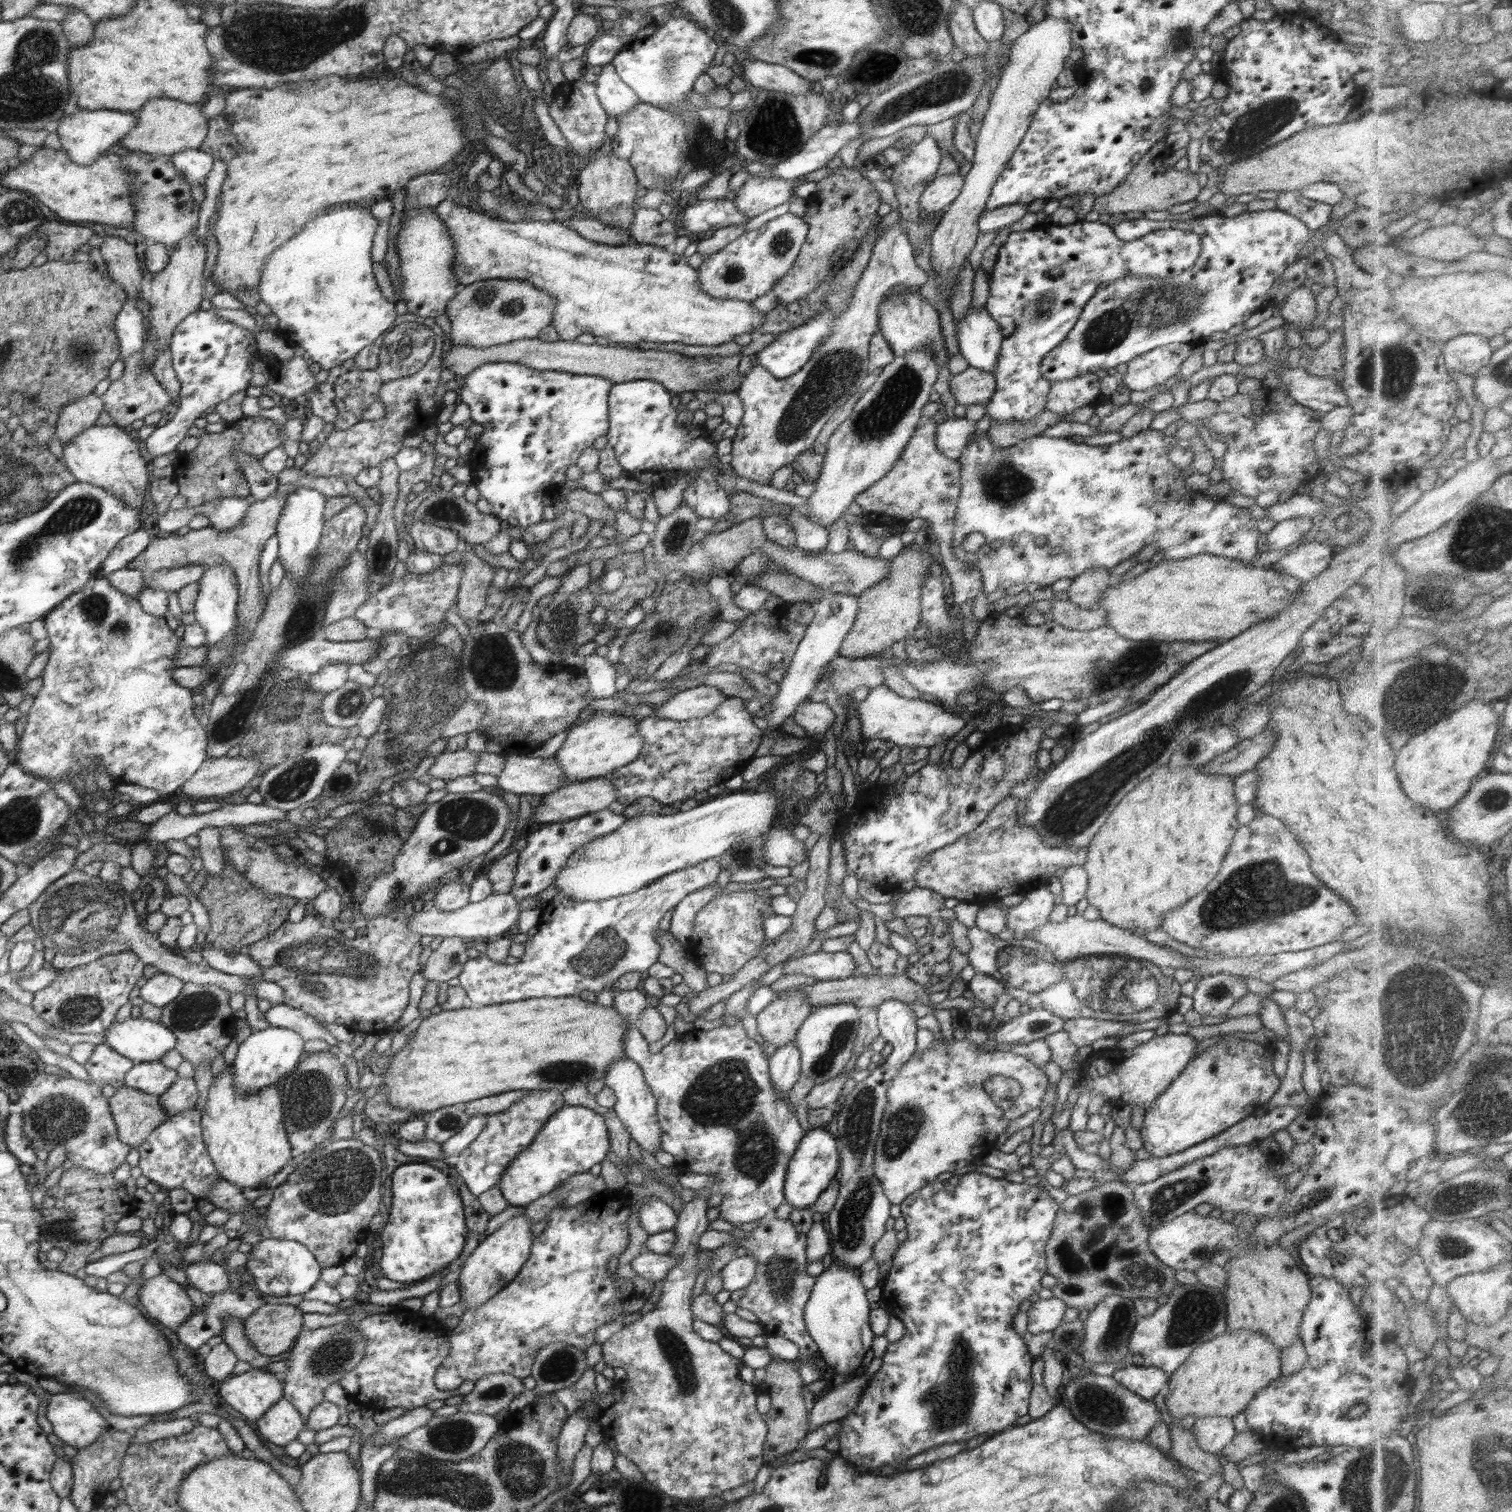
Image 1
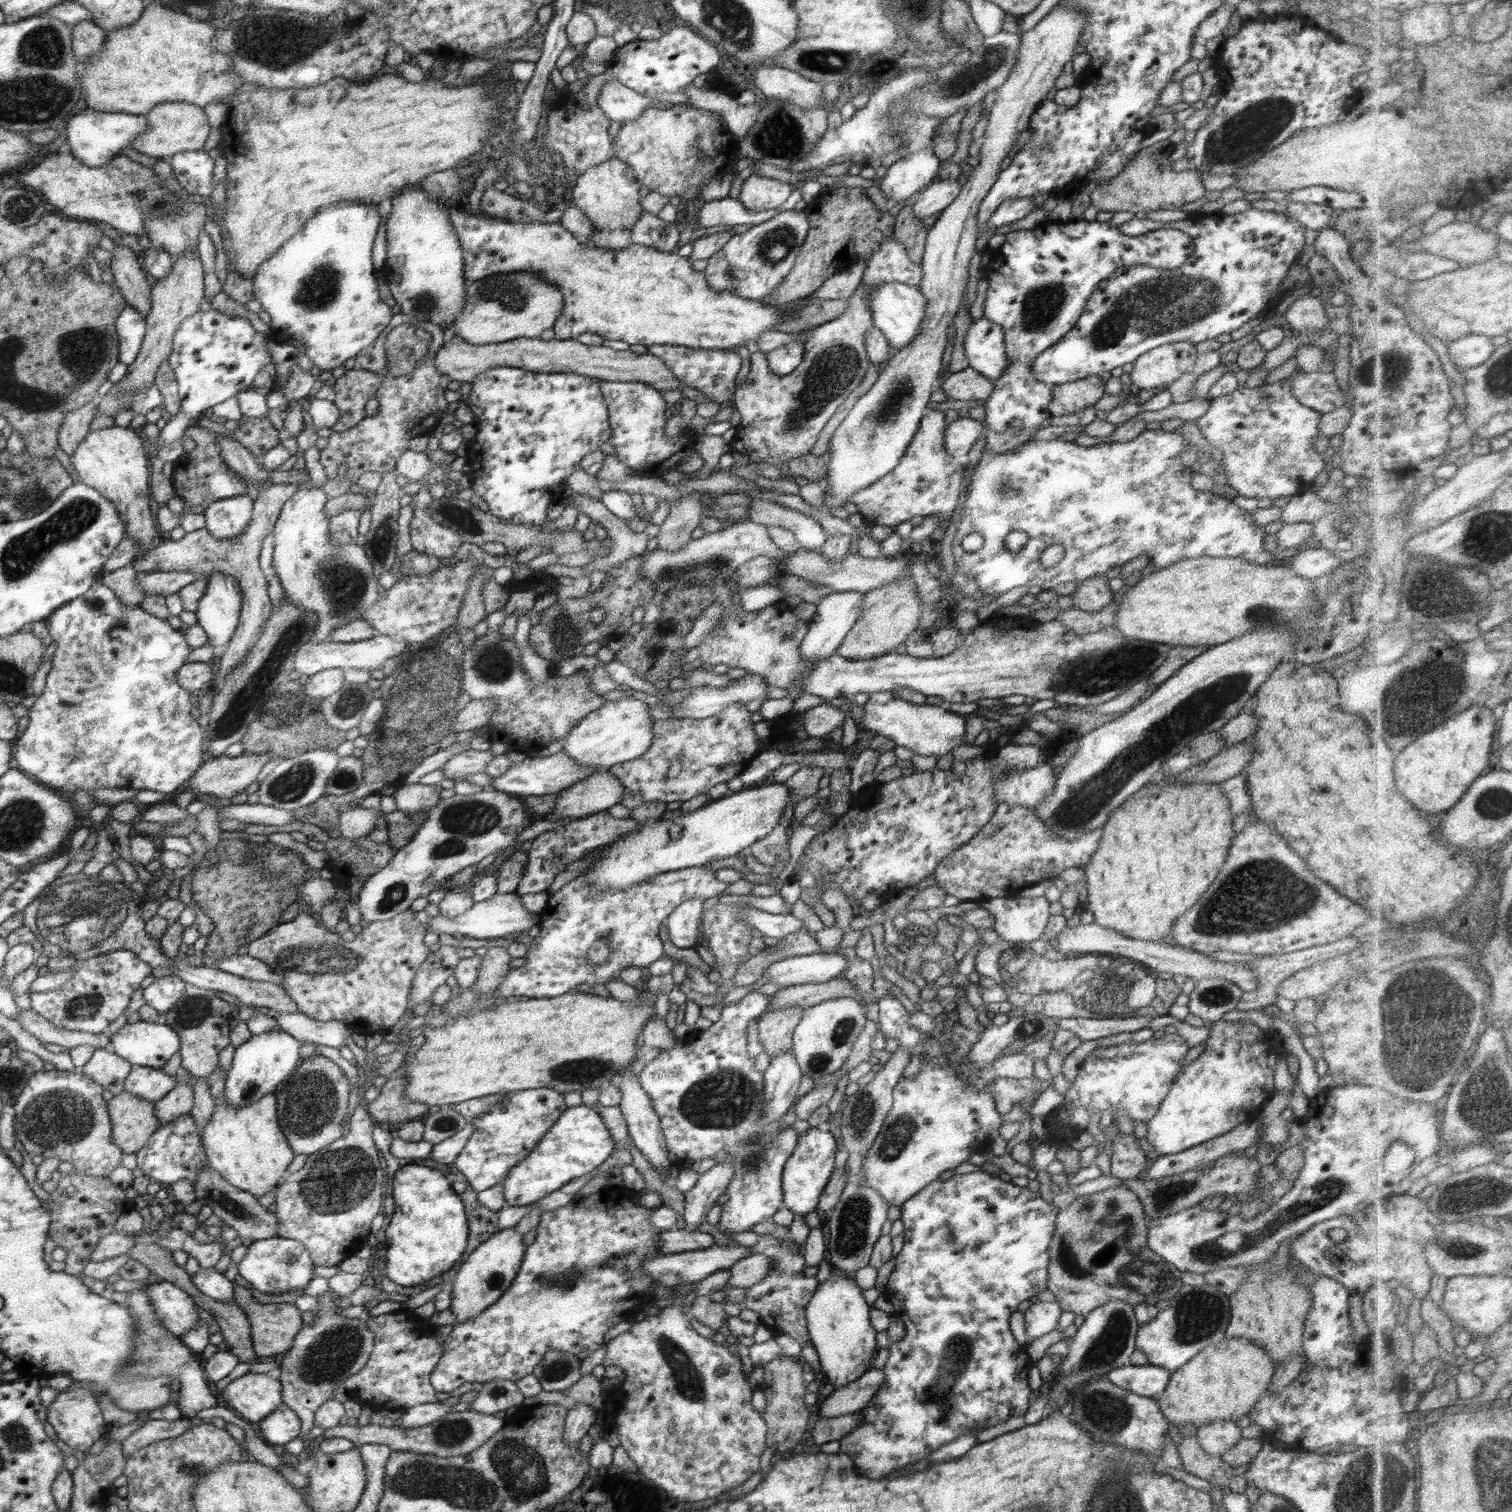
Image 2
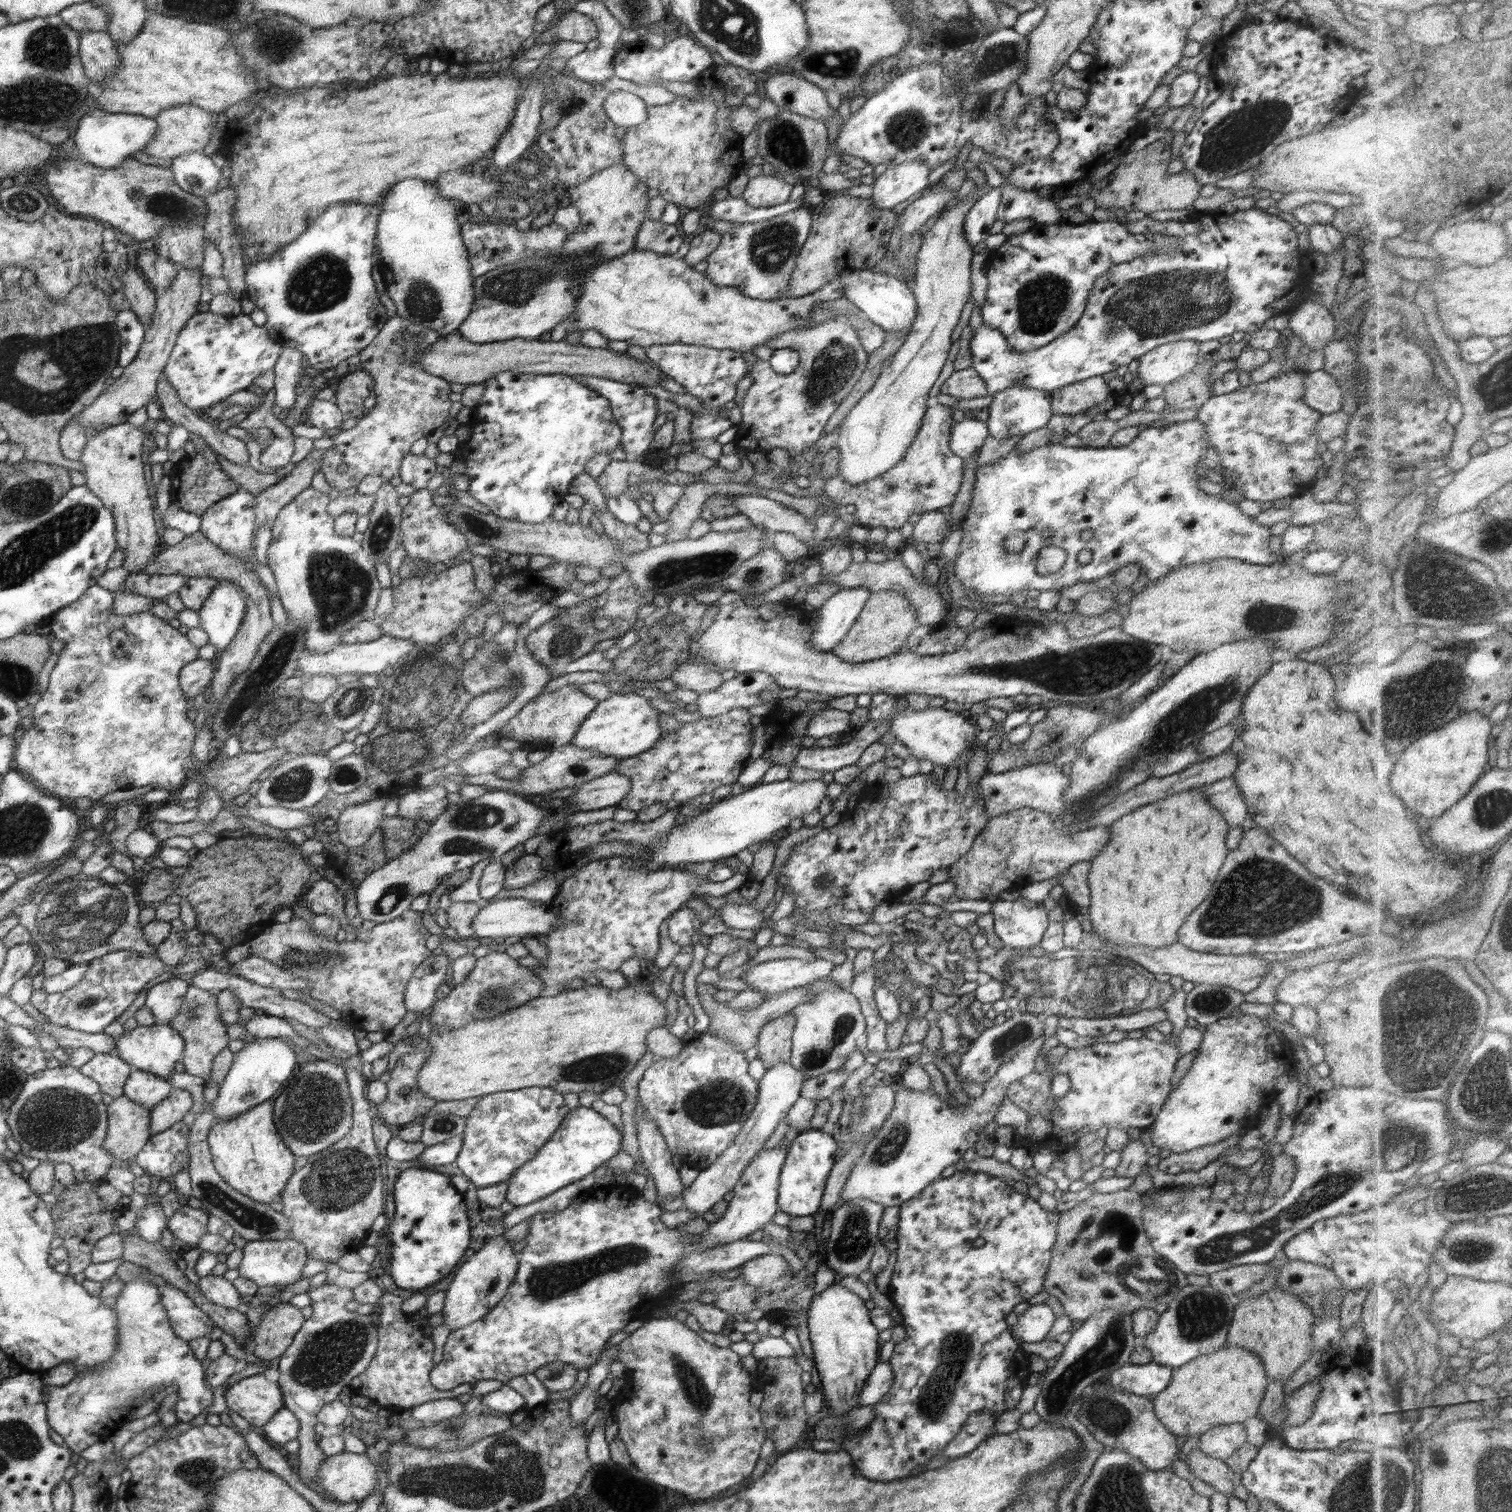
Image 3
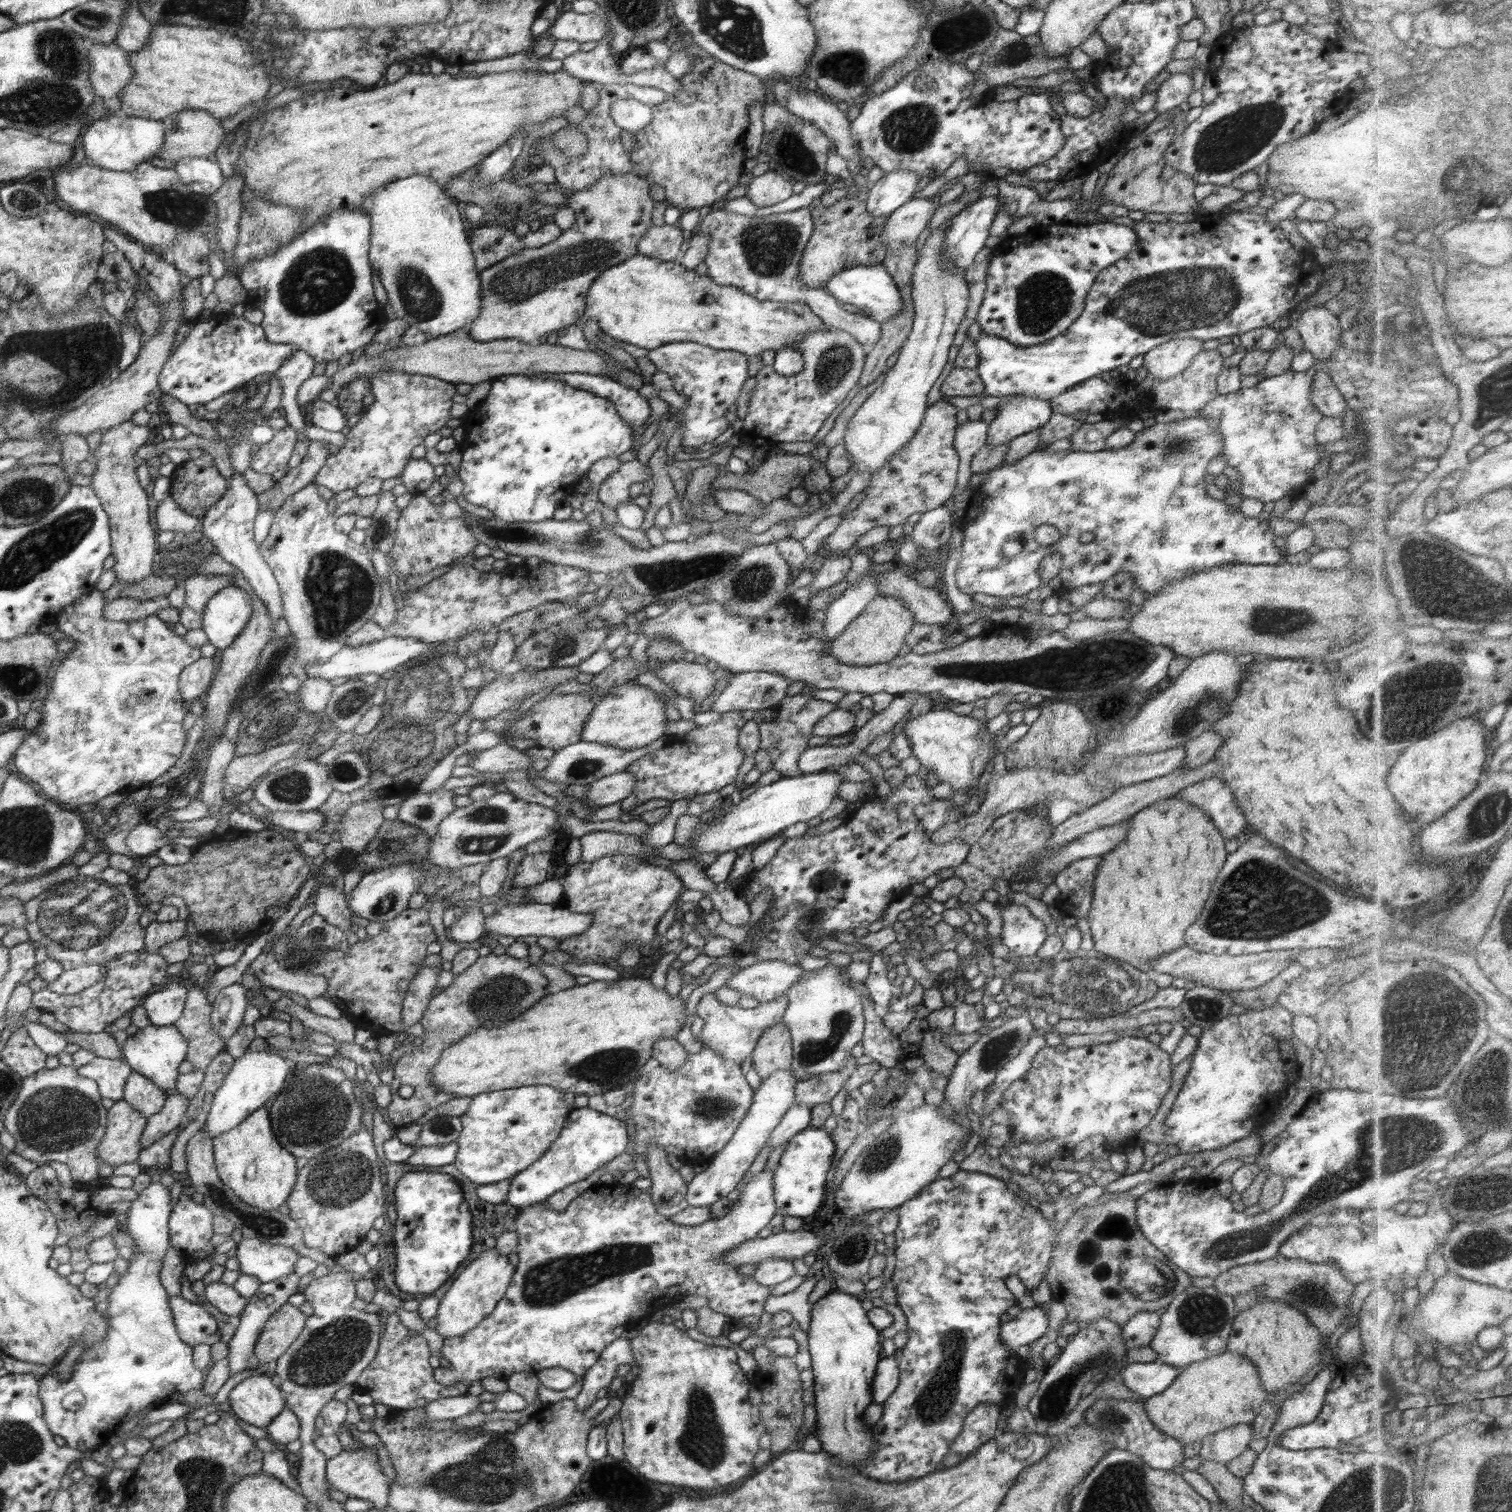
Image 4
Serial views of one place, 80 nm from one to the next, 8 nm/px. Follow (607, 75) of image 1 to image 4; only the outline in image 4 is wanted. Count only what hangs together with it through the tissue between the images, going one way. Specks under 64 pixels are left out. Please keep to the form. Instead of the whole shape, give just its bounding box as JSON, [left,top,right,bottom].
[610,98,652,135]

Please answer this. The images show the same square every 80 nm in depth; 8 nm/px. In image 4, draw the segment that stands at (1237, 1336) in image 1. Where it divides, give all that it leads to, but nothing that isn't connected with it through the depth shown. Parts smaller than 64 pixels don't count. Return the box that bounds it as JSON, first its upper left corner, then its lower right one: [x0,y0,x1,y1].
[1145,1350,1268,1446]

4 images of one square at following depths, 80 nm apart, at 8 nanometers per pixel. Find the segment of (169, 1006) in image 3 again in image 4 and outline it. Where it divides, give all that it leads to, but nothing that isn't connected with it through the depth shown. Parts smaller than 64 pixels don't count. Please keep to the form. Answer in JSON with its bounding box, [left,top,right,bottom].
[142,981,188,1027]

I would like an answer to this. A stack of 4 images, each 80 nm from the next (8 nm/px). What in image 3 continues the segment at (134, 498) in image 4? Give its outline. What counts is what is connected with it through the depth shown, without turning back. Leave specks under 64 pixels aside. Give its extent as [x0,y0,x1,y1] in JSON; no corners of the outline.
[80,423,158,572]

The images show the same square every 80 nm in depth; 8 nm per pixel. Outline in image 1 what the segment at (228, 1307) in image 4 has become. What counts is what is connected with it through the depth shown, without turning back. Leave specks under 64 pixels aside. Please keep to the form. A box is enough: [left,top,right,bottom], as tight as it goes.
[185,1260,230,1296]

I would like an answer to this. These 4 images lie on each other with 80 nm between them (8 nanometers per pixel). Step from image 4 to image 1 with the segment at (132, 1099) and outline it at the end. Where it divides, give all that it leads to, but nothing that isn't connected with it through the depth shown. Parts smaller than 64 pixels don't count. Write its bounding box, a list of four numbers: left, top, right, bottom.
[125,1061,177,1097]

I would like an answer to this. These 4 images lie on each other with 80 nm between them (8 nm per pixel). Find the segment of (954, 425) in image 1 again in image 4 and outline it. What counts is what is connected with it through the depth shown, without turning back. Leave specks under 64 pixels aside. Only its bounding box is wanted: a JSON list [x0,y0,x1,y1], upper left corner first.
[954,419,989,496]

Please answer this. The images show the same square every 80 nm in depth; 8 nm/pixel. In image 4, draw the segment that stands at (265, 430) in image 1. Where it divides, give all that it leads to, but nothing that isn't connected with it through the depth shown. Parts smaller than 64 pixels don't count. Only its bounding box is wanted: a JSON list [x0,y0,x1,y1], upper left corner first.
[170,453,230,517]

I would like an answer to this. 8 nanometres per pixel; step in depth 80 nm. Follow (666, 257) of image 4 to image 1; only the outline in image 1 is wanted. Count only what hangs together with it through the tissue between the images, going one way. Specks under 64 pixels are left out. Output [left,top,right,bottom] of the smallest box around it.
[629,208,678,249]

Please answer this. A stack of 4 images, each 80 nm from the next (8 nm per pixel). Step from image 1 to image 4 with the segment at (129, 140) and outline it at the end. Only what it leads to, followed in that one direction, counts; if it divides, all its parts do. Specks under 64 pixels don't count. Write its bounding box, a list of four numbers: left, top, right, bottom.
[158,110,224,163]

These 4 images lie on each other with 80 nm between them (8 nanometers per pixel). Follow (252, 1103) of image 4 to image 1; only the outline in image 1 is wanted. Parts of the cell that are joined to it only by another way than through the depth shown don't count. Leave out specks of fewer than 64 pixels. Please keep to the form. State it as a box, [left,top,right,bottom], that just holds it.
[231,1026,306,1097]

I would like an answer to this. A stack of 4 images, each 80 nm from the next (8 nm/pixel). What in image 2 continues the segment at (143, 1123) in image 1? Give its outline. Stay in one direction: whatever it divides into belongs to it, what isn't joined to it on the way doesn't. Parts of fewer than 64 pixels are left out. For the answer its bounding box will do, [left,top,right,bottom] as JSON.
[109,1090,160,1154]

